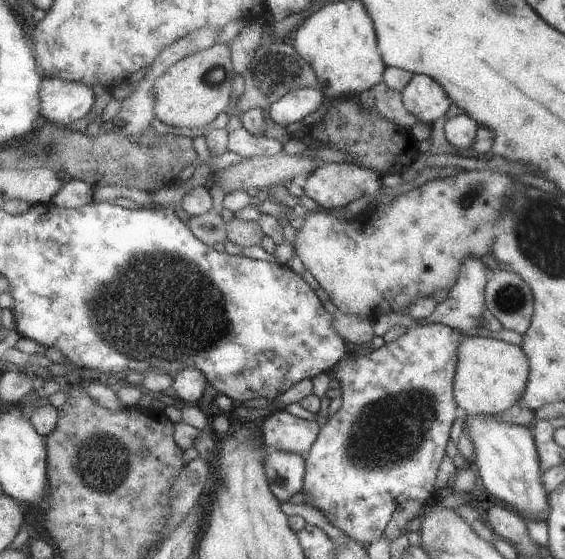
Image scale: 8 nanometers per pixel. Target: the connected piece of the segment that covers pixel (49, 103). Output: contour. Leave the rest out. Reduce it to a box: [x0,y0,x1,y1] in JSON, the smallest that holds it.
[38,78,95,127]

